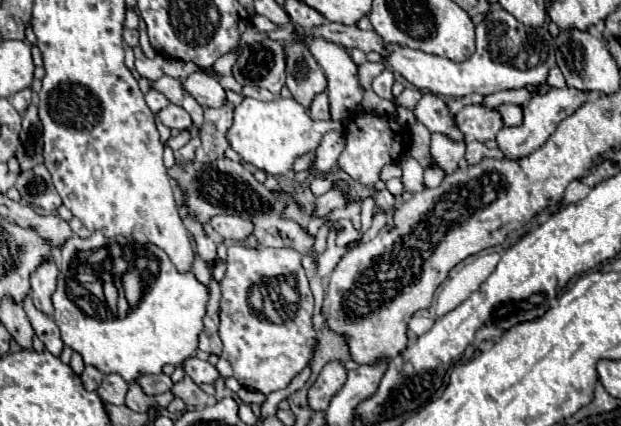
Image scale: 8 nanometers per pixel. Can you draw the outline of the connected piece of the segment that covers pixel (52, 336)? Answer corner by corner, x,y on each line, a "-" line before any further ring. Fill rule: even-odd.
30,295
24,299
24,311
26,311
26,315
28,315
30,323
32,323
34,333
40,337
40,341
46,345
46,349
48,349
52,355
60,357
64,343
62,343
62,339
60,339
60,329
58,329
58,325
54,323
54,319
48,317
46,313
38,311
38,309
34,307

